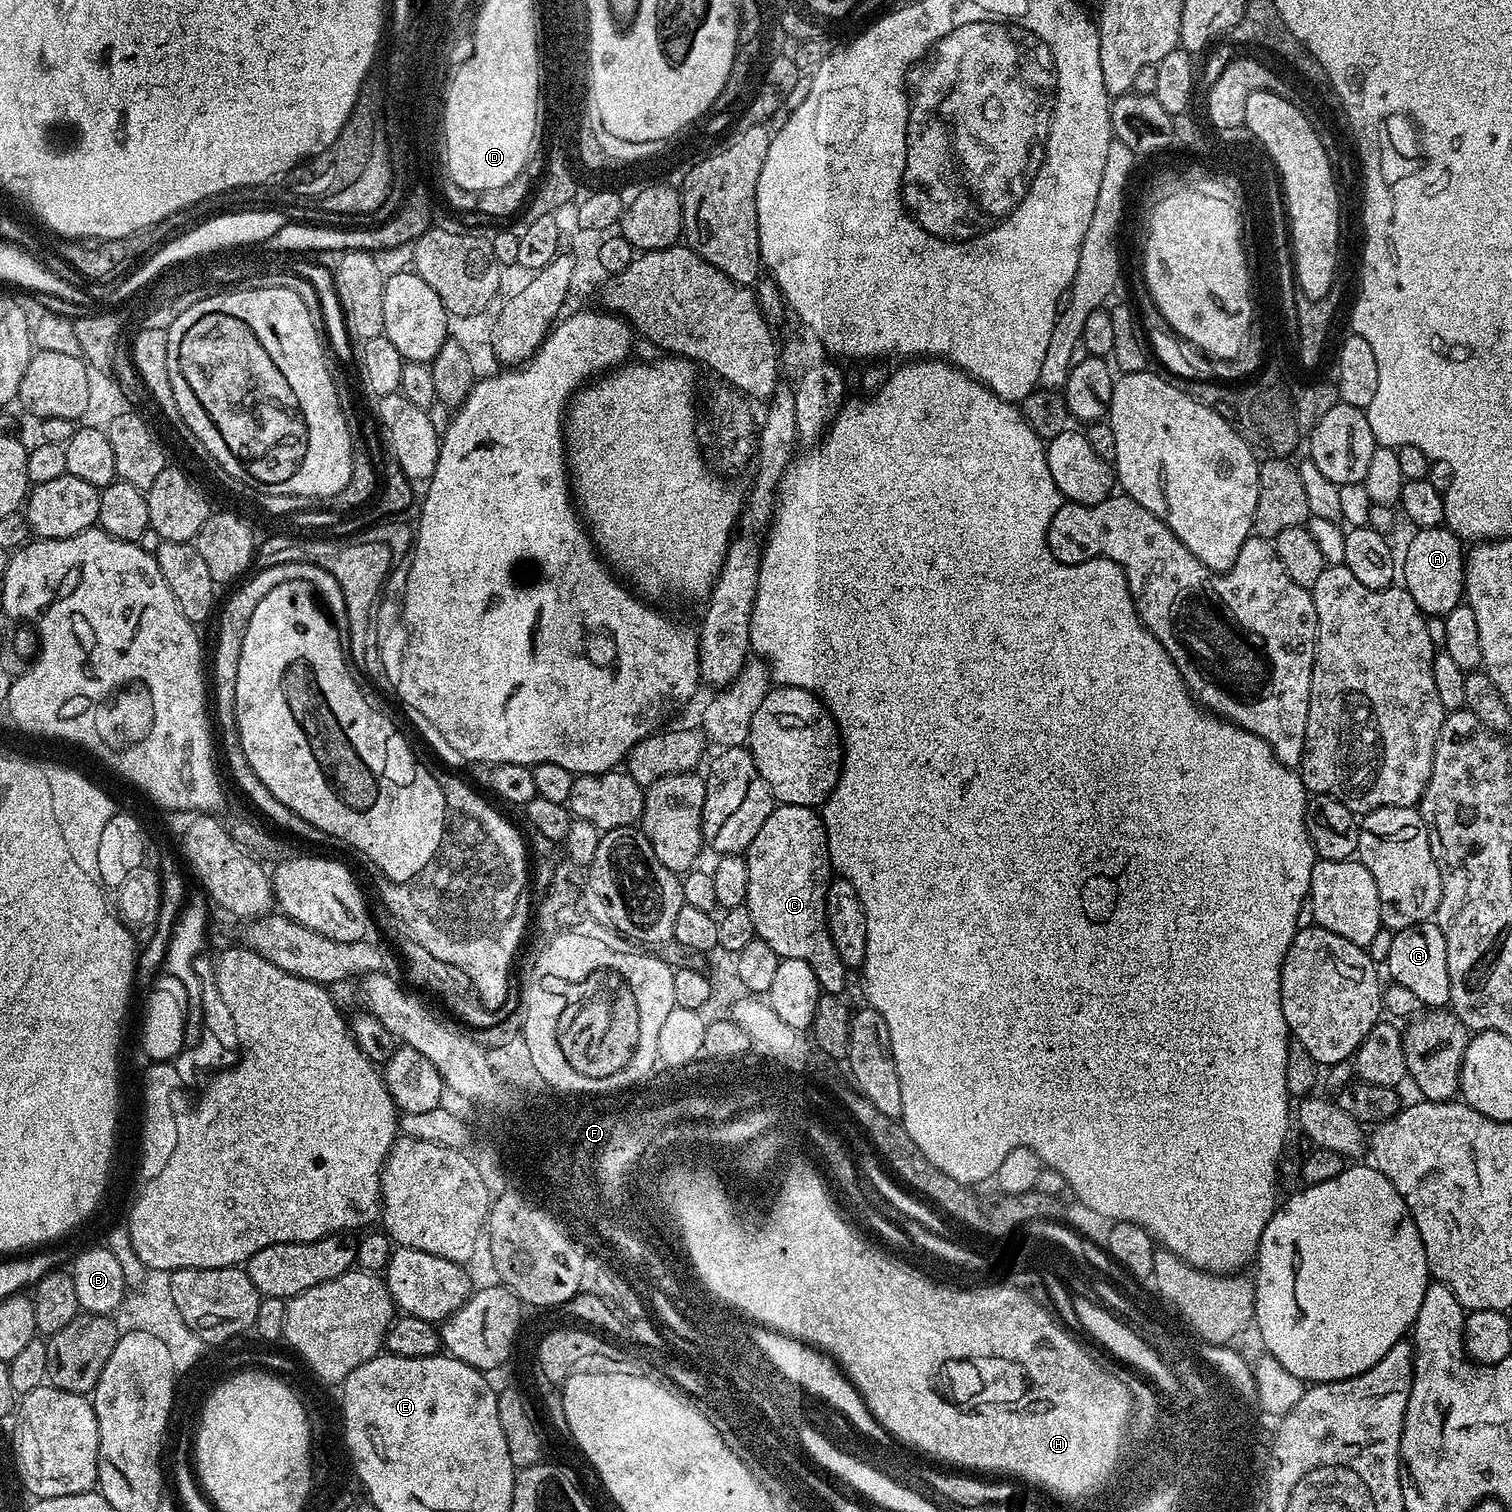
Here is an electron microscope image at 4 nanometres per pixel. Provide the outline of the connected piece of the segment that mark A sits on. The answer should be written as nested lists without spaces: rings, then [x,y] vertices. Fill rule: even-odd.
[[[1447,526],[1421,528],[1411,533],[1412,541],[1402,556],[1402,584],[1410,598],[1420,607],[1425,617],[1443,618],[1464,600],[1464,558],[1465,545],[1461,537]],[[1404,576],[1404,580],[1403,580]]]

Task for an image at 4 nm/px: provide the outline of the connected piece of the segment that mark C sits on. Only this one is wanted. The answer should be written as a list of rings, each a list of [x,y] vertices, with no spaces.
[[[780,804],[773,807],[770,818],[762,822],[762,830],[750,842],[746,853],[748,869],[750,870],[750,886],[748,887],[747,908],[753,918],[755,935],[770,946],[785,960],[806,962],[810,970],[818,978],[821,989],[827,995],[840,996],[848,980],[846,969],[838,950],[834,950],[834,942],[830,938],[828,919],[824,913],[824,899],[830,883],[830,861],[828,858],[828,839],[821,813],[816,808],[806,806],[790,806]]]

